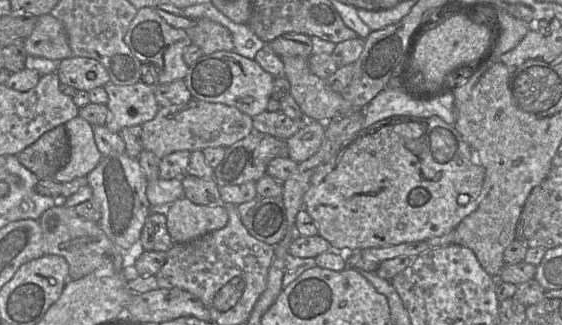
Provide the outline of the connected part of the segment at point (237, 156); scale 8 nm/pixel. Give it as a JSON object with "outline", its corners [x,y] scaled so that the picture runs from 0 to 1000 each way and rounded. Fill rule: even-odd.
{"outline":[[[450,403],[440,422],[402,455],[397,492],[381,517],[379,554],[390,575],[420,572],[445,557],[456,560],[473,535],[482,492],[493,483],[512,483],[509,431]]]}

